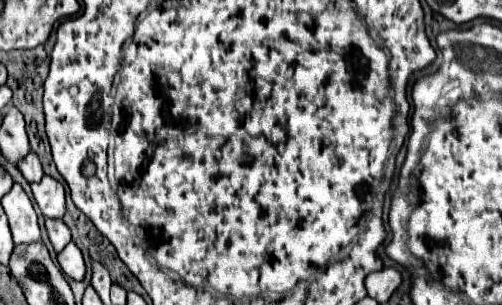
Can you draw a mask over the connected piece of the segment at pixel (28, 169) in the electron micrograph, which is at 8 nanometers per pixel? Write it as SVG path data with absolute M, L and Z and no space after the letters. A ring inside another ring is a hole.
M30 151L22 161L18 161L18 169L22 171L22 175L26 177L28 183L34 183L34 181L40 181L44 171L42 171L42 165L40 165L40 159L34 151Z

